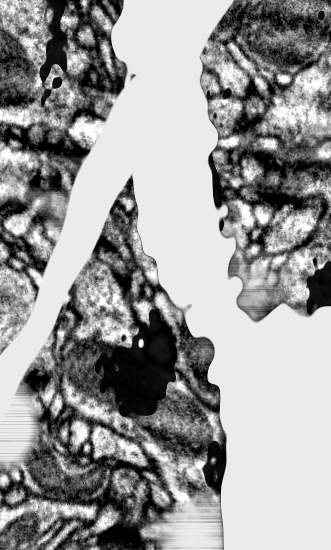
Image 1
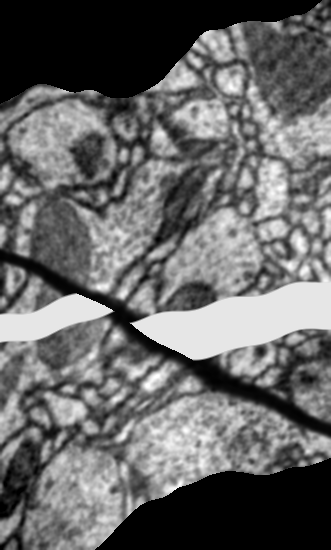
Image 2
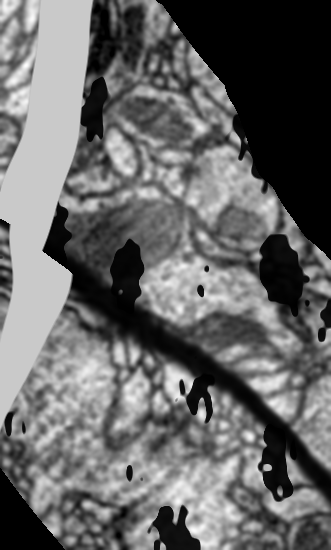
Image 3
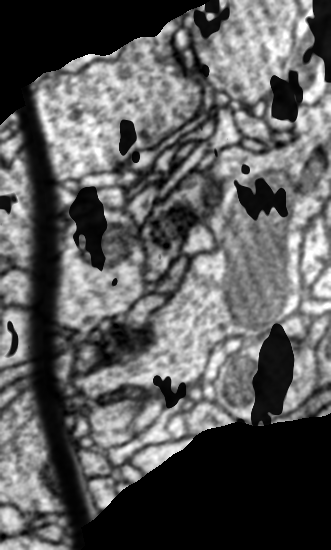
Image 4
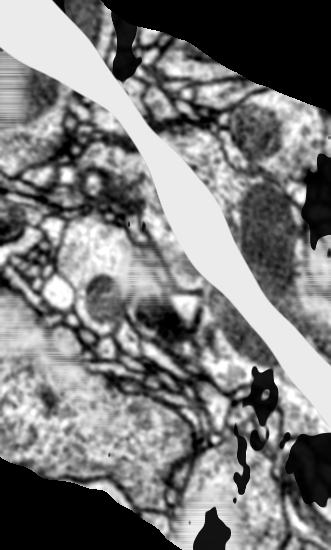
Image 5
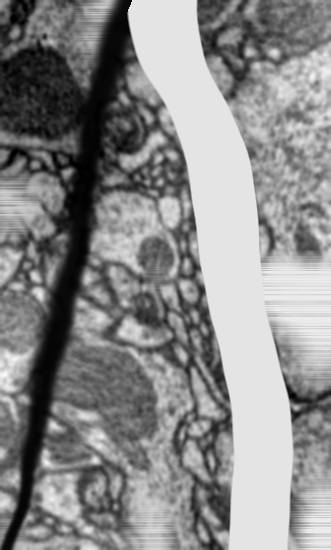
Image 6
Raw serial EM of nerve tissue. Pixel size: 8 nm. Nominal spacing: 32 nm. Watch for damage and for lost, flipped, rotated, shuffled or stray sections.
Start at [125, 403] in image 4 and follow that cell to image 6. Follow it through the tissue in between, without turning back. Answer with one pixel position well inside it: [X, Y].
[48, 188]

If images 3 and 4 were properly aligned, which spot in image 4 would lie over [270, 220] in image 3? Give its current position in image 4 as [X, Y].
[239, 410]

